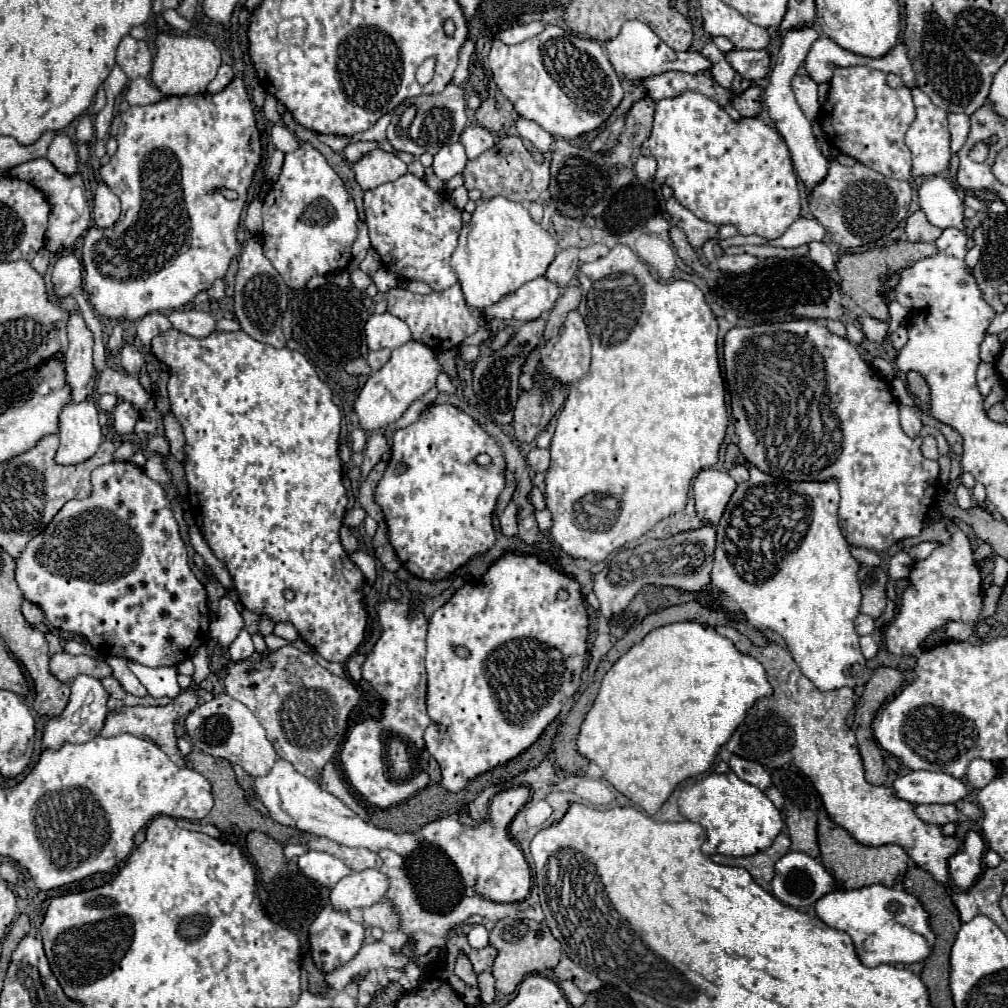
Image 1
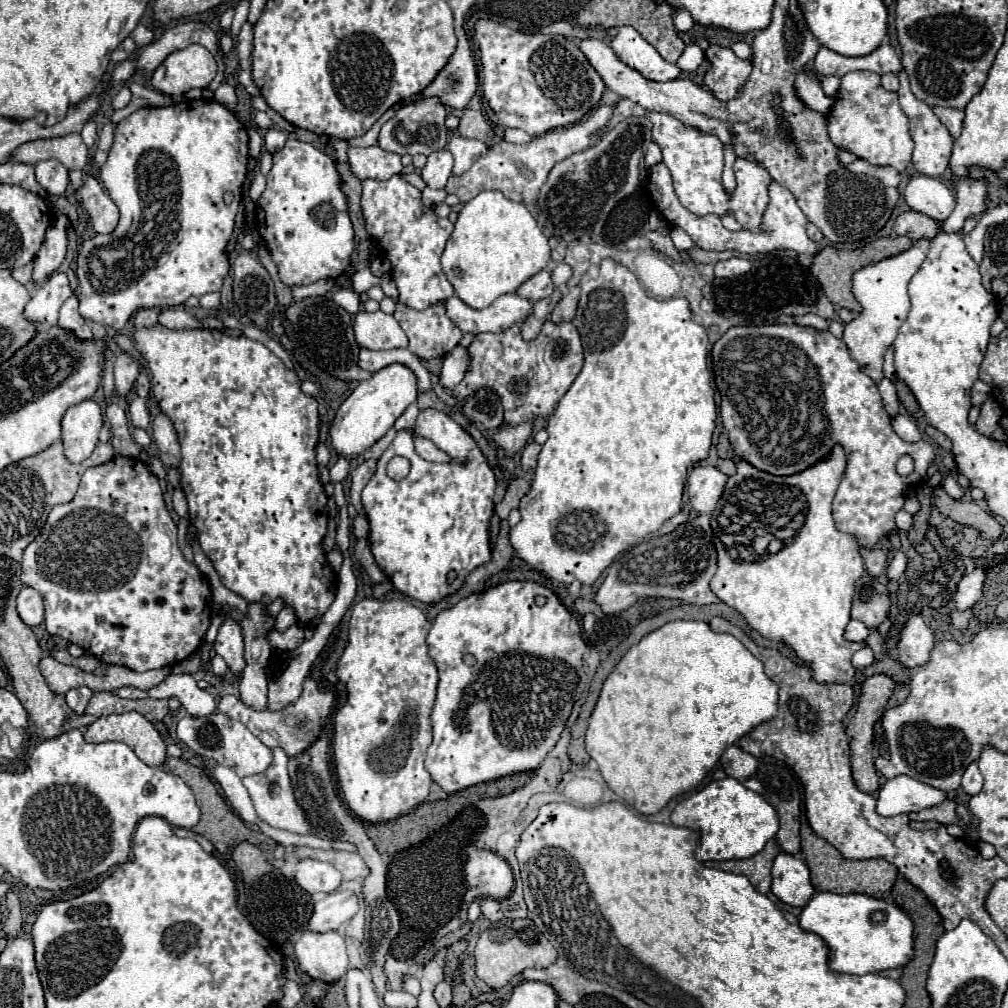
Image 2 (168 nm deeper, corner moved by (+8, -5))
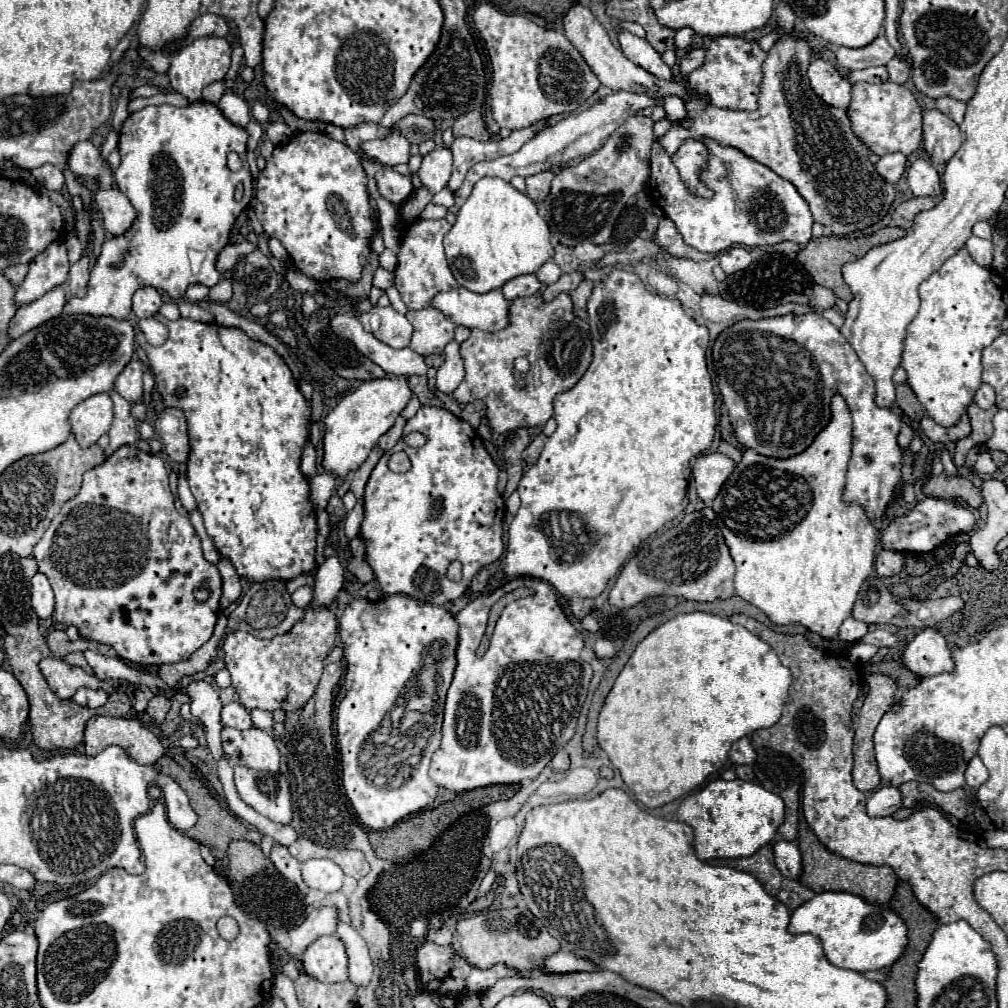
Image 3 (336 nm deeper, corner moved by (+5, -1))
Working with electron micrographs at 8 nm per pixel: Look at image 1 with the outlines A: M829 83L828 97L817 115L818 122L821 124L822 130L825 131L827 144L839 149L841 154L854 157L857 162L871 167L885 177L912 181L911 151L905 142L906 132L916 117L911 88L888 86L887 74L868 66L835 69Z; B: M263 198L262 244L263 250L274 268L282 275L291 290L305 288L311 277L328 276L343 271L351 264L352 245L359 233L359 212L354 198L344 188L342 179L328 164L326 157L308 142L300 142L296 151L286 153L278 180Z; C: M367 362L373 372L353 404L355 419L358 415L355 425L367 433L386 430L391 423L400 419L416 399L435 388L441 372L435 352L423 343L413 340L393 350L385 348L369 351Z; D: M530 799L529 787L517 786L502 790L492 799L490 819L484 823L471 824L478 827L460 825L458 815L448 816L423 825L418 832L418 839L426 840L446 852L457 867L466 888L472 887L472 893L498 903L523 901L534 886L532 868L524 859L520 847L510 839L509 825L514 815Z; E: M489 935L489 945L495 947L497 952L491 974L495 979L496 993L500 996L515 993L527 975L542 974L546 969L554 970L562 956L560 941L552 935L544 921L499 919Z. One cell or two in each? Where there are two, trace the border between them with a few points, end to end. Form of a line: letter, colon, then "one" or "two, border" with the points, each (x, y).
A: one
B: one
C: two, border (392, 350), (388, 360), (373, 372)
D: one
E: one

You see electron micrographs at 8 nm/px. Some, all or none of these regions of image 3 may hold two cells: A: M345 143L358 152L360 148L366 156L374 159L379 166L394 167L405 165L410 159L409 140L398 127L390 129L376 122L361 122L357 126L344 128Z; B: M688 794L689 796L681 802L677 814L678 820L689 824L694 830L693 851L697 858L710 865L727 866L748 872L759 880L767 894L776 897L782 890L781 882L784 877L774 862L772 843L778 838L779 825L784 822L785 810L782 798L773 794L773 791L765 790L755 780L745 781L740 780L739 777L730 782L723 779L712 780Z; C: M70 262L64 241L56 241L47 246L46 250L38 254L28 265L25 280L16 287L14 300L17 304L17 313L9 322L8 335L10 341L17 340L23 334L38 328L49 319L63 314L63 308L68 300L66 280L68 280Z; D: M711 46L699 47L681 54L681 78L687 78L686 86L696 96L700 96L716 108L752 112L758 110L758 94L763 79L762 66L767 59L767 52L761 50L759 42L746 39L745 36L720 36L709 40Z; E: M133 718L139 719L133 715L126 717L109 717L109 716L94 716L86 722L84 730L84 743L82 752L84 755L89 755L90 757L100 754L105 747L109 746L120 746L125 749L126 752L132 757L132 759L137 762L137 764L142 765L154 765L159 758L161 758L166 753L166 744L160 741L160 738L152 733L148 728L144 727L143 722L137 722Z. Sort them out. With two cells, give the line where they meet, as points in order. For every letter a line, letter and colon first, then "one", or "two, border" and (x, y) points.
A: two, border (390, 129), (382, 137), (364, 141), (360, 145), (361, 147)
B: two, border (771, 845), (767, 843), (746, 856), (709, 858), (706, 861)
C: two, border (64, 286), (62, 284), (57, 285), (38, 298), (17, 306)
D: two, border (706, 46), (704, 61), (687, 79)
E: one

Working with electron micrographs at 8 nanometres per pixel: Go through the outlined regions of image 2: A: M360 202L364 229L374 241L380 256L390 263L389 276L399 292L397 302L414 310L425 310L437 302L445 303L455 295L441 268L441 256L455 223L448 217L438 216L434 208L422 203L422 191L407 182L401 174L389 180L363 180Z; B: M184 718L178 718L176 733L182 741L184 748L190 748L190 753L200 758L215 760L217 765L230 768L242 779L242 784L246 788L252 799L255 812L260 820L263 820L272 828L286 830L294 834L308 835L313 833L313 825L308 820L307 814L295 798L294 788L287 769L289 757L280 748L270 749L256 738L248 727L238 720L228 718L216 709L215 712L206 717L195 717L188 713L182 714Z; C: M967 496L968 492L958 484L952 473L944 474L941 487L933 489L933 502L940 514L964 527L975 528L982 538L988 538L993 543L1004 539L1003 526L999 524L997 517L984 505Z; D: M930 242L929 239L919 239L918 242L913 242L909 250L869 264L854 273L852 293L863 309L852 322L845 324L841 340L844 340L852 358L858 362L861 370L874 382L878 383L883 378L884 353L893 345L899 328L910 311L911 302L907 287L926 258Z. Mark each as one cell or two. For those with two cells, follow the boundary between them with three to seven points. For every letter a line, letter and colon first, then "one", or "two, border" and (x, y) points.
A: one
B: two, border (273, 749), (271, 763), (263, 771), (247, 775), (242, 779)
C: two, border (941, 486), (952, 498), (966, 497)
D: one

